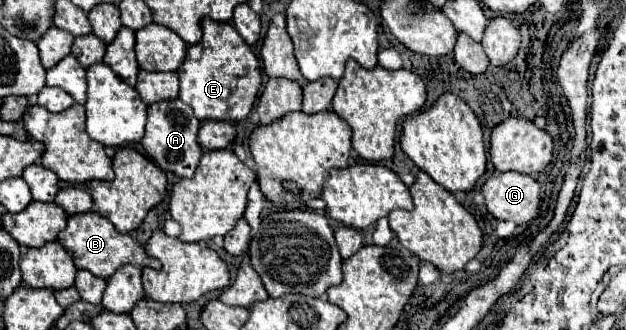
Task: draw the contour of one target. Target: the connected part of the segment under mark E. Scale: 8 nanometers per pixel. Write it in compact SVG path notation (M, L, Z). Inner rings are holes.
M203 19L203 39L187 49L187 57L179 67L179 99L191 105L197 119L207 121L243 121L263 83L261 61L235 31L231 23L219 23L213 19Z

